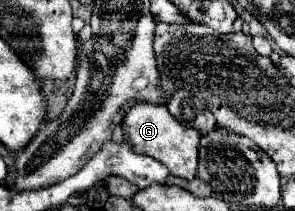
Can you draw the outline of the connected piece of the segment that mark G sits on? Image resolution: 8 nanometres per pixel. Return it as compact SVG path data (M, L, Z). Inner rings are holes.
M137 103L125 111L125 117L121 121L121 129L125 133L125 141L131 145L135 153L149 155L157 161L161 161L171 175L193 179L197 173L197 149L201 133L195 129L185 129L169 111L165 105L153 105L153 103Z

